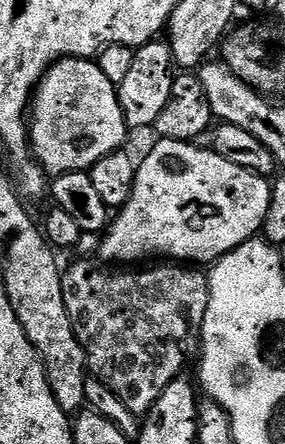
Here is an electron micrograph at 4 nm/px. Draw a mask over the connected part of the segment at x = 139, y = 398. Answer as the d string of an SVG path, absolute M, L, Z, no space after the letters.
M72 264L61 275L62 282L62 302L66 302L66 314L70 314L70 326L78 338L78 342L84 351L84 357L88 363L88 371L93 377L99 379L116 395L137 418L142 418L154 406L158 394L170 386L172 380L181 375L184 363L188 360L188 355L192 352L192 347L197 347L200 336L200 326L204 323L204 315L208 309L208 277L203 271L192 266L168 266L172 268L148 268L145 272L132 272L136 270L117 270L112 266L100 266L95 268L92 264Z

